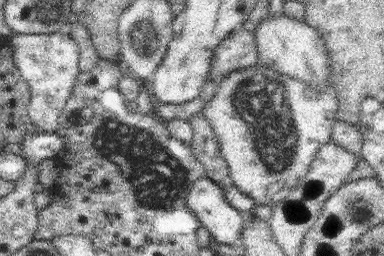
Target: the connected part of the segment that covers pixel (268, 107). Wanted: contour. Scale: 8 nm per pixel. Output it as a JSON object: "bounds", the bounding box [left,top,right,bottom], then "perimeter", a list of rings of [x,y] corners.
{"bounds":[202,64,338,206],"perimeter":[[[256,64],[228,74],[220,84],[216,84],[216,94],[202,110],[202,118],[206,118],[218,140],[220,154],[230,170],[228,182],[234,184],[242,194],[252,198],[256,206],[274,206],[284,200],[292,192],[292,188],[306,176],[318,148],[332,140],[336,112],[338,100],[334,86],[326,86],[324,92],[314,92],[282,72],[274,72],[262,64]]]}

